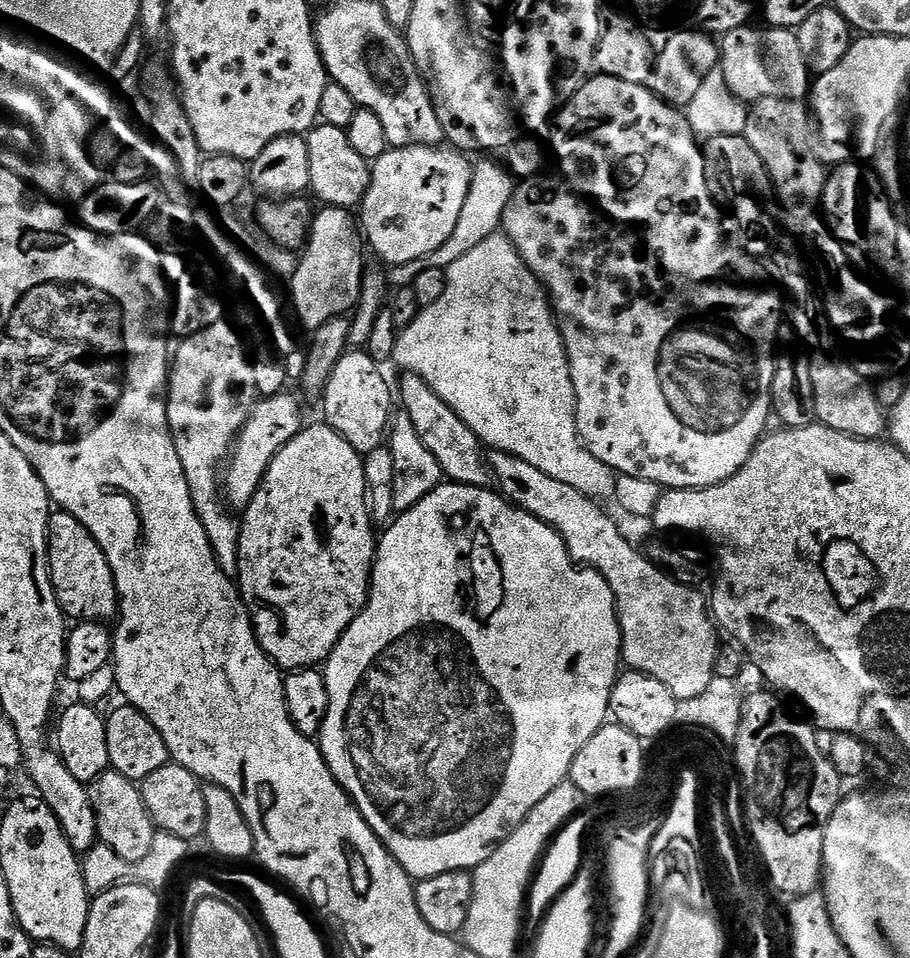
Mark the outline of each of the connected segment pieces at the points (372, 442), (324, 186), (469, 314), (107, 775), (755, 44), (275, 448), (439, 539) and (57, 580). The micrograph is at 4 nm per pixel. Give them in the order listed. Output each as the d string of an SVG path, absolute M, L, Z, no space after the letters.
M349 350L336 363L327 384L322 389L324 395L324 416L329 428L334 429L354 450L367 454L385 443L386 433L393 419L394 388L379 372L377 361L364 350Z
M320 122L306 136L308 149L310 150L310 192L321 200L320 204L330 207L342 207L346 209L359 209L361 202L364 201L366 190L370 186L370 178L372 177L372 169L369 161L362 158L362 154L358 154L358 150L354 150L354 146L350 146L350 138L345 129L338 126L330 126L329 124Z
M495 234L486 238L484 242L474 247L474 250L463 254L462 258L448 267L445 271L445 289L442 296L429 308L420 308L413 322L397 335L391 363L404 368L400 370L405 373L422 378L422 382L426 382L426 386L430 386L430 390L434 390L434 394L438 394L438 398L442 398L442 402L446 402L446 406L450 406L450 410L454 410L454 414L458 414L458 418L462 418L462 422L470 426L470 430L474 430L481 444L489 449L505 452L514 458L522 458L522 462L530 462L530 466L538 466L542 474L550 474L550 478L558 478L558 482L566 482L566 486L574 486L574 490L582 490L582 494L586 494L601 506L608 506L608 503L611 505L615 501L617 473L613 472L610 466L598 462L598 458L594 458L594 454L590 454L584 443L580 441L576 421L574 382L570 378L568 355L564 349L560 327L556 325L556 314L552 310L552 302L548 299L544 287L540 285L540 280L524 265L518 250L510 242L508 236Z
M109 770L87 785L87 790L90 806L94 806L94 818L98 822L99 843L114 850L114 854L128 864L142 862L142 858L150 854L150 846L154 846L158 829L142 802L139 787L122 774Z
M756 27L730 30L730 34L719 41L718 68L724 73L730 90L748 106L762 98L804 100L810 92L810 73L806 58L802 58L802 49L798 47L796 33L781 28Z
M285 390L276 396L265 396L253 408L222 472L222 496L229 509L243 510L248 507L270 462L274 462L278 453L305 427L303 412L299 398L292 390Z
M441 482L430 494L426 494L426 498L422 498L422 502L415 504L409 512L399 513L394 522L389 523L383 529L383 532L385 531L384 536L382 532L376 545L376 559L366 606L358 614L355 622L344 631L343 638L338 642L338 646L332 651L322 668L330 694L330 706L318 737L320 753L323 754L328 769L332 771L334 778L344 787L344 791L347 792L350 799L355 802L356 808L370 826L370 830L374 830L374 834L384 843L388 853L408 871L408 875L412 877L413 881L434 878L438 874L446 874L447 872L475 870L479 864L486 862L488 853L496 845L503 842L528 817L530 810L534 810L534 806L538 806L538 802L542 802L542 798L546 798L546 794L550 794L550 790L554 790L568 780L568 771L578 754L578 750L582 750L582 746L586 746L586 742L590 742L590 738L594 738L597 730L609 719L608 703L612 697L612 688L616 685L618 673L622 668L620 620L616 616L616 599L608 583L598 575L595 568L577 566L572 555L568 553L564 539L549 524L542 522L537 516L523 512L515 504L508 503L503 496L495 491L492 491L493 493L488 491L487 487L475 488L465 484Z
M63 510L53 511L48 518L48 573L60 610L69 621L112 622L117 619L120 600L116 596L110 562L106 562L102 546L94 542L86 526Z

